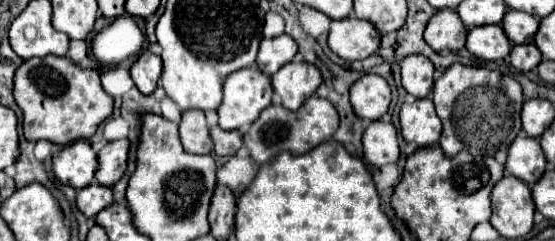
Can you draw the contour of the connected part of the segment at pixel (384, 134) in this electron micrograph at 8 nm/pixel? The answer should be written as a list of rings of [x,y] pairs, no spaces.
[[[371,122],[363,132],[363,158],[373,168],[393,164],[399,158],[397,130],[391,122]]]

